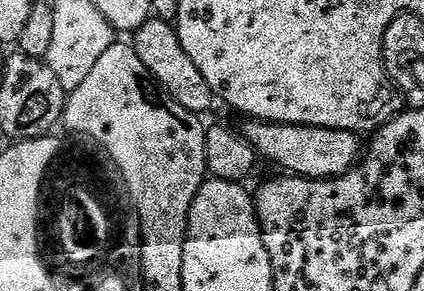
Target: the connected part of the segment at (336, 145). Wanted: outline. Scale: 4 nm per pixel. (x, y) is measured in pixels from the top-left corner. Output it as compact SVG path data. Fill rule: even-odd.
M259 121L245 122L242 128L244 139L255 149L261 160L269 159L281 167L281 172L301 179L336 179L344 175L348 170L356 166L362 155L362 139L354 131L335 131L325 127L303 127L302 125L290 125L289 123L262 123Z

